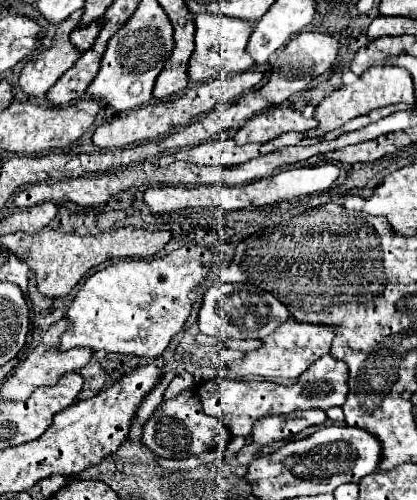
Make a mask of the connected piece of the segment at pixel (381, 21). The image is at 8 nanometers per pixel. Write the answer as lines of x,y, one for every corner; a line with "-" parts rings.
379,16
379,18
375,18
373,24
369,26
369,32
367,32
369,40
375,40
375,38
385,36
385,34
397,34
397,30
399,30
399,24
397,22
399,20
391,18
391,16

